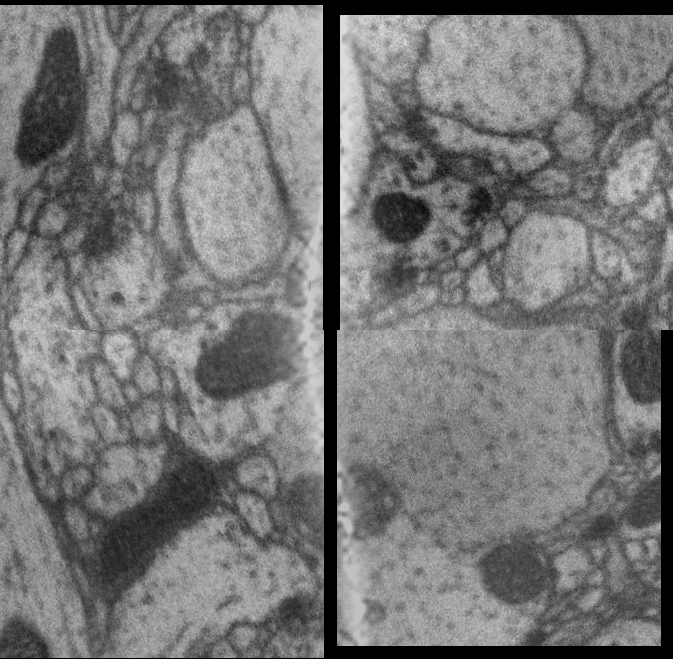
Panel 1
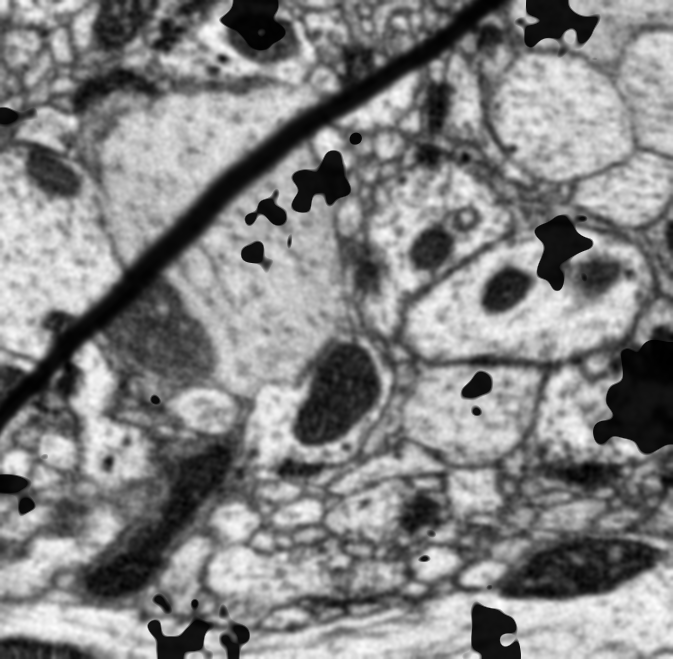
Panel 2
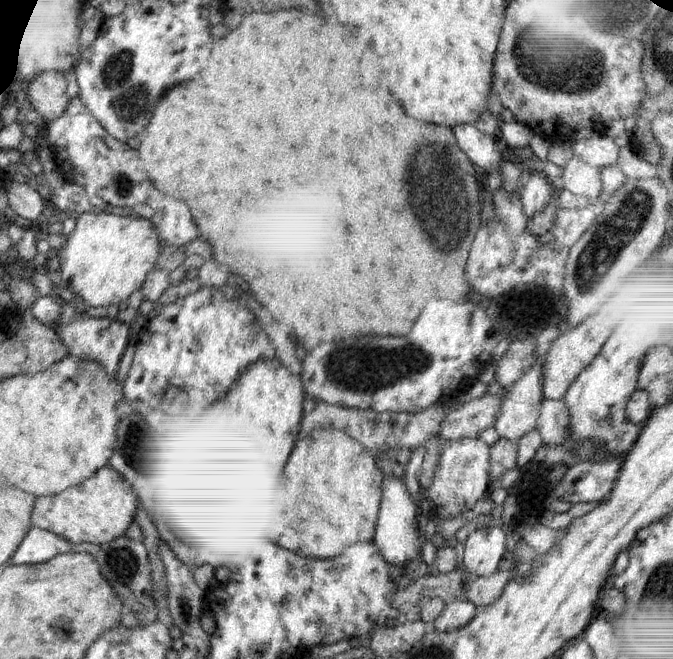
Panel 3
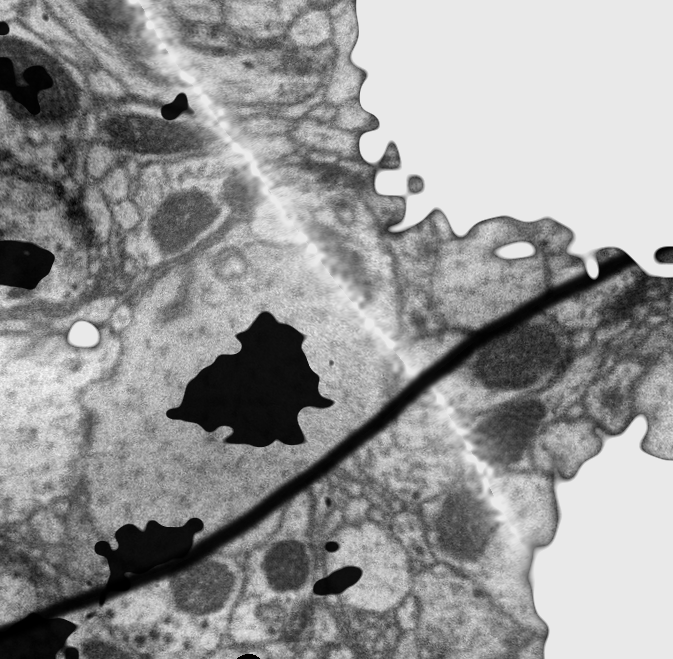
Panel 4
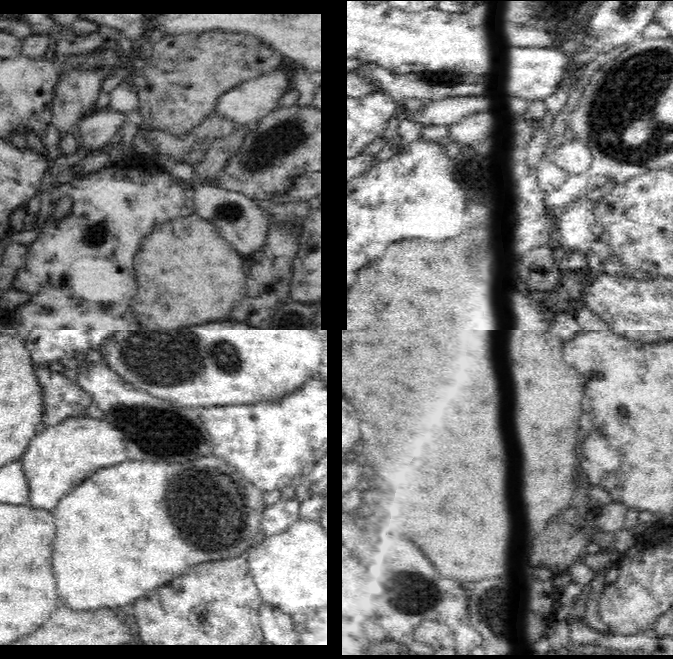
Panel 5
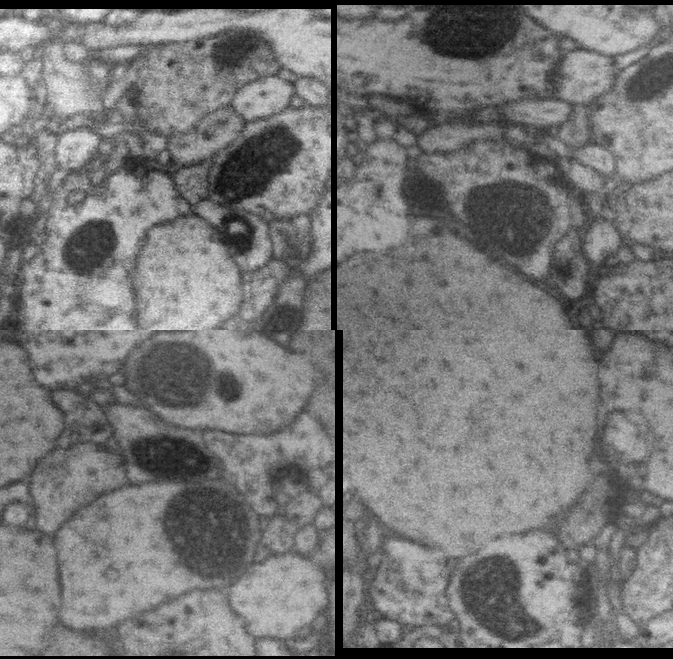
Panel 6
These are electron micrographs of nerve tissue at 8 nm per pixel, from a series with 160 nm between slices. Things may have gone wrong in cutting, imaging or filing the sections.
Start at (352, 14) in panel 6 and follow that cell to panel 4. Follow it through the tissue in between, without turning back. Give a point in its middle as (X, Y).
(312, 29)

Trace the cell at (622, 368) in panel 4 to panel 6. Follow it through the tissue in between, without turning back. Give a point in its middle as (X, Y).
(83, 420)

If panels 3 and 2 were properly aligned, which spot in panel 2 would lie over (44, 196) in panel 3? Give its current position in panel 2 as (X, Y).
(396, 19)

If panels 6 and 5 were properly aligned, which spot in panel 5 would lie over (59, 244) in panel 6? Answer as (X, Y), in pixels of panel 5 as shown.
(60, 239)

